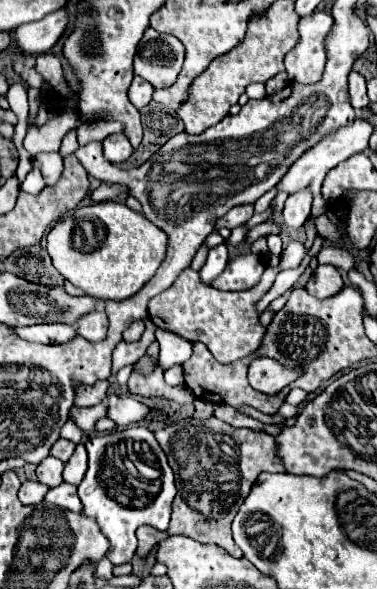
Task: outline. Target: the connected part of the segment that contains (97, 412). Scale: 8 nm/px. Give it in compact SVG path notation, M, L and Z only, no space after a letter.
M105 402L91 408L79 408L79 406L71 408L71 420L87 434L95 432L95 422L103 416L105 416Z

